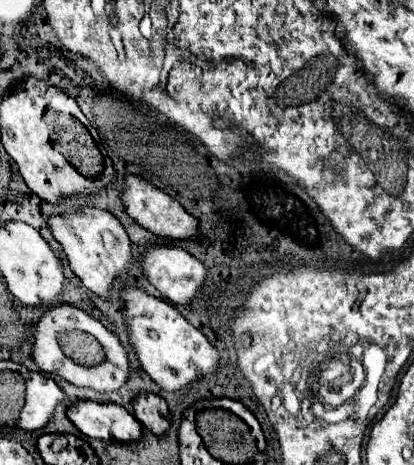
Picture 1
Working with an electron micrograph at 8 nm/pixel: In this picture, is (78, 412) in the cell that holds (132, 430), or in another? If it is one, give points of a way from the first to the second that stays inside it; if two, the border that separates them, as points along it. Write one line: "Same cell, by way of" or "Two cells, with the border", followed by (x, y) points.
Same cell, by way of (109, 412)

